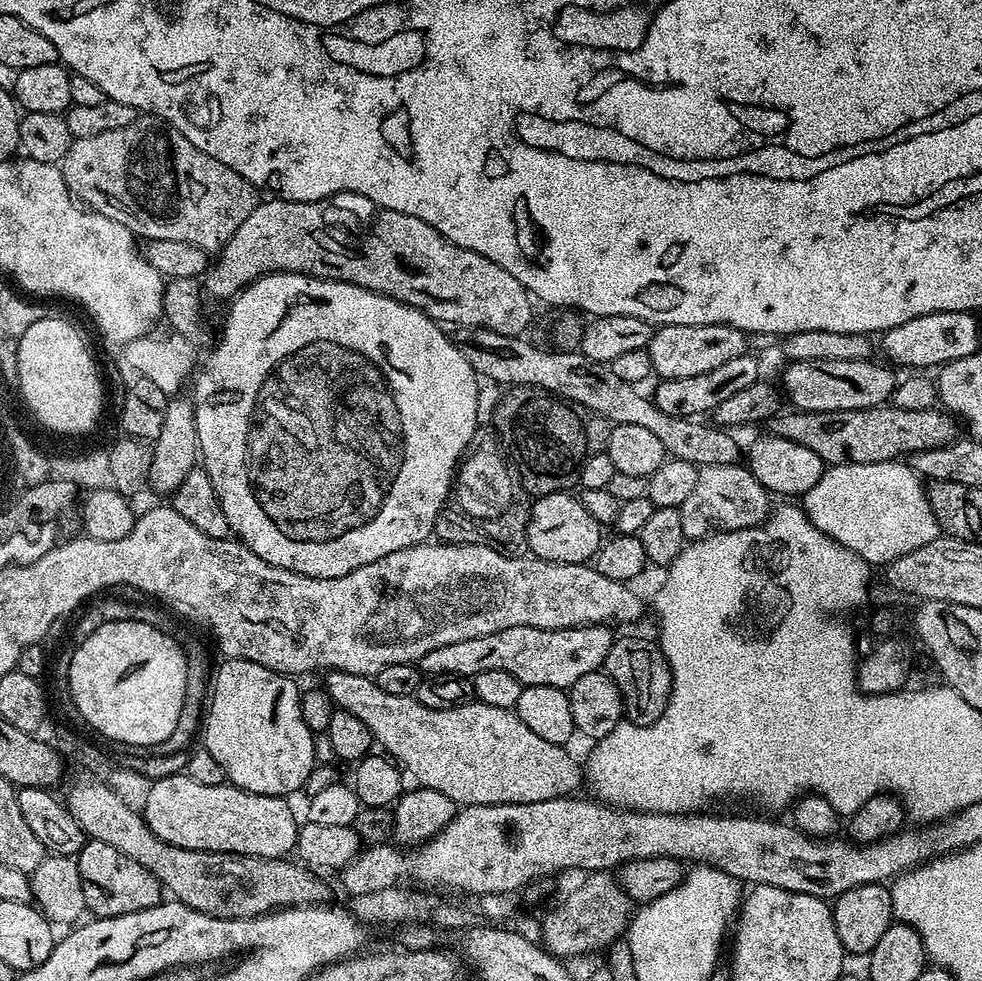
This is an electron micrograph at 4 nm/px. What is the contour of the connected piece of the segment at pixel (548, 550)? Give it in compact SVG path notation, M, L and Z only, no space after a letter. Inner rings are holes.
M571 491L555 492L554 494L546 494L545 496L535 497L531 501L532 513L527 513L526 524L528 522L528 540L526 536L526 548L535 559L549 560L550 562L558 562L559 564L587 564L595 557L602 543L602 525L594 522L594 518L590 518L590 513L586 511L586 506L582 506L582 502Z

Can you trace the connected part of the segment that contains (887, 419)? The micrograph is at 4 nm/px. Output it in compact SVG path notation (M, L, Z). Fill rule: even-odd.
M893 406L867 408L866 410L838 410L837 412L802 412L799 410L777 411L766 422L769 433L778 438L786 438L786 442L798 442L798 446L806 446L806 450L814 450L825 465L834 464L873 464L887 460L907 458L914 452L934 450L938 446L946 446L957 439L957 421L949 413L939 407L922 410L904 410Z

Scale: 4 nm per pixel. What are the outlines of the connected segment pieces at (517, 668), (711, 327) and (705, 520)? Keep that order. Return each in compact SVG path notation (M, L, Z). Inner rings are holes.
M583 624L577 628L562 630L542 630L534 626L514 626L510 630L498 630L498 634L486 634L482 638L466 638L466 642L450 642L450 646L438 646L438 650L430 650L418 662L421 673L437 676L438 674L458 674L459 676L474 677L482 670L507 670L514 674L521 684L527 686L554 686L565 690L571 688L582 674L599 672L603 669L604 659L610 650L614 632L606 624Z
M662 324L653 331L647 350L653 373L660 380L694 378L694 374L706 374L730 358L745 355L744 340L745 333L729 324Z
M743 463L706 464L700 468L694 490L679 508L685 541L701 540L713 532L733 532L763 525L770 511L770 493Z

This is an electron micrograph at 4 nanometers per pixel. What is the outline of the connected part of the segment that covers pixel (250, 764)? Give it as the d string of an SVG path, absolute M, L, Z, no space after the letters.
M225 659L223 663L221 668L219 665L215 669L210 680L210 699L202 720L202 747L214 754L225 777L236 787L254 794L291 797L291 792L303 789L307 776L318 763L316 744L312 741L312 732L300 709L297 681L266 666L258 666L258 662Z

